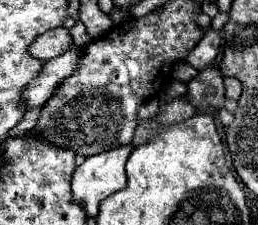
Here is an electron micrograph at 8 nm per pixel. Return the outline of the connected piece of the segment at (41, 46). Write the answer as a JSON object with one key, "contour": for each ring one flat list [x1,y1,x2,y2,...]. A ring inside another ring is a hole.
{"contour":[[53,28,41,34,29,52,31,56,37,56,39,60,51,60,61,56,71,44,73,44,73,36,69,28]]}

